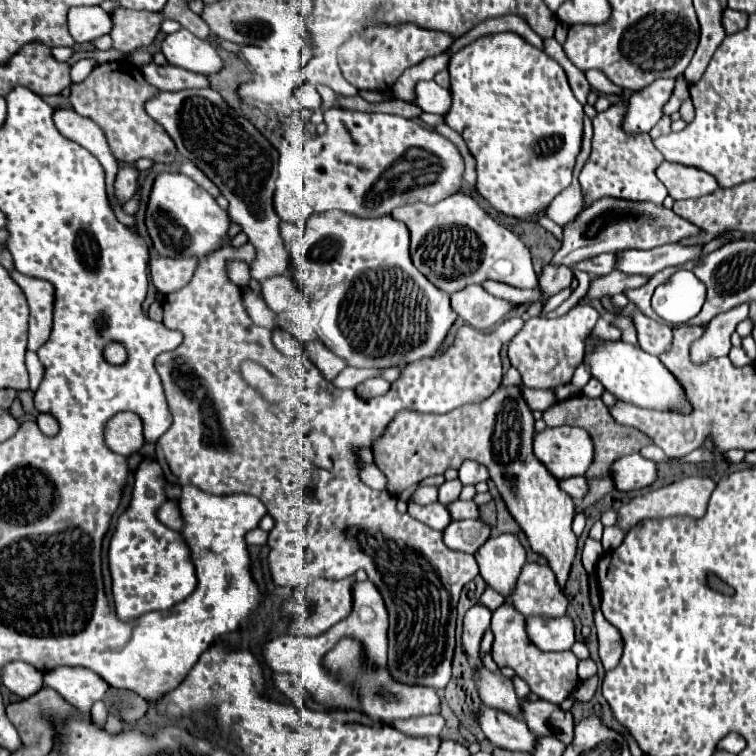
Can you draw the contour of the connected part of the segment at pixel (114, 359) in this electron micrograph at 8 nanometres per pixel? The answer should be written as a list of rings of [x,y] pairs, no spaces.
[[[108,344],[104,356],[112,364],[122,364],[126,360],[126,350],[122,348],[122,344]]]

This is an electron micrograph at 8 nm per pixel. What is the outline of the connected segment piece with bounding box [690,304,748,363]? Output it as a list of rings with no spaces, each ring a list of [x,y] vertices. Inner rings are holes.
[[[740,304],[728,312],[718,314],[702,338],[695,341],[690,348],[694,363],[706,363],[710,358],[723,357],[730,352],[730,336],[736,330],[736,324],[748,318],[748,304]]]

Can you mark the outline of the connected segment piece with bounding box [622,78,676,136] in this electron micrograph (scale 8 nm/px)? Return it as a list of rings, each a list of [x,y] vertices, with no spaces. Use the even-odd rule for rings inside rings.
[[[662,78],[630,96],[626,116],[622,120],[622,130],[626,134],[646,134],[662,118],[662,106],[668,102],[676,80]]]

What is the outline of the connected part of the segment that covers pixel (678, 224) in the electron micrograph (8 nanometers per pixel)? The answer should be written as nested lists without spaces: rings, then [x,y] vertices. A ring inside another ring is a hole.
[[[604,196],[594,200],[588,208],[584,208],[570,224],[564,226],[564,240],[560,250],[554,254],[554,264],[570,266],[578,260],[598,256],[602,252],[618,252],[618,248],[656,248],[662,244],[676,244],[682,238],[696,238],[702,234],[702,228],[690,224],[682,216],[664,208],[662,204],[652,202],[632,202],[622,198]]]

